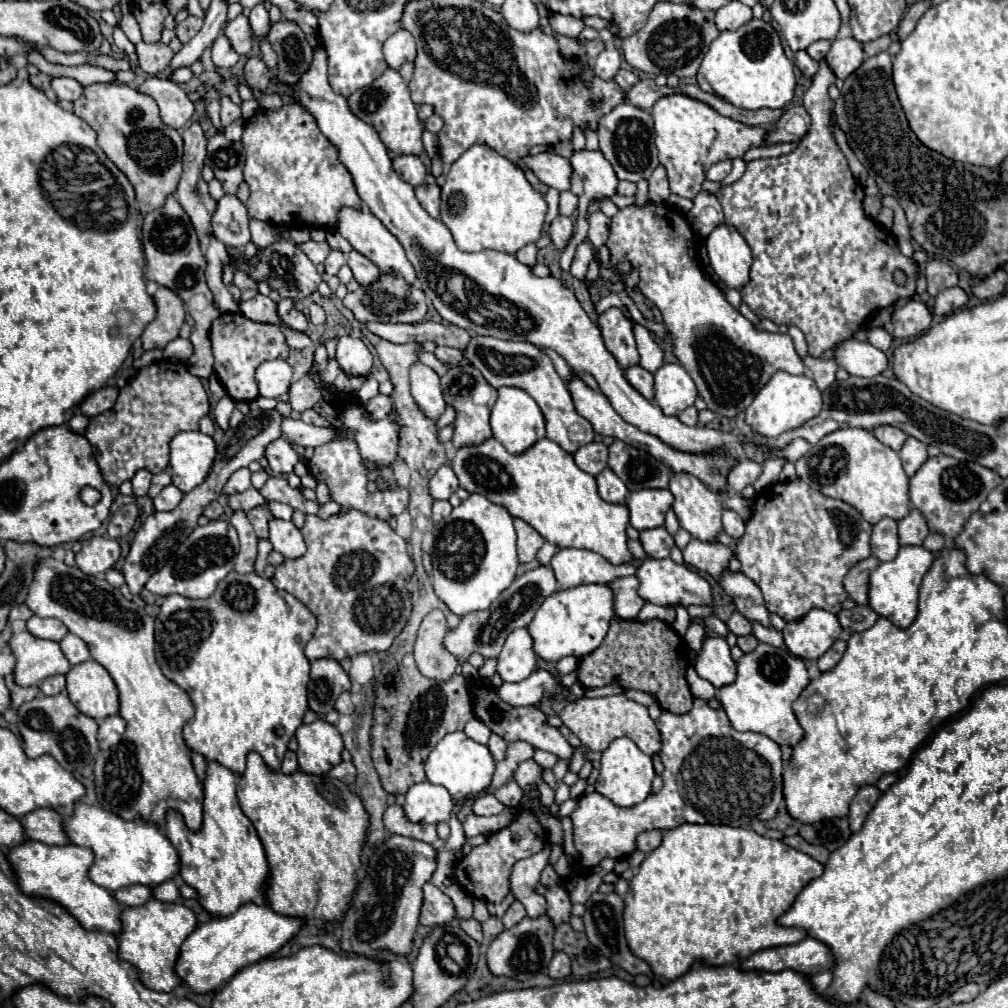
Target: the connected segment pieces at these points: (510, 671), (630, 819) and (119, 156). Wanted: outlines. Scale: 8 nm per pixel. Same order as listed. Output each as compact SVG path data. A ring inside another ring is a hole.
M526 627L514 629L498 655L498 667L496 671L504 681L522 681L526 679L538 663L538 655L534 651L534 641Z
M694 699L694 707L692 707L688 713L684 713L684 715L676 715L676 713L664 711L664 713L660 715L660 719L656 721L656 727L658 727L658 731L660 731L660 741L662 741L660 757L662 757L662 763L664 763L664 773L662 773L662 777L664 777L664 787L662 787L660 793L648 795L642 803L638 803L638 805L634 805L634 807L628 807L628 809L614 805L608 797L600 795L598 791L594 791L594 793L584 793L584 795L578 799L580 805L578 805L578 809L572 813L572 823L574 823L574 845L576 845L578 853L580 853L580 861L576 863L576 865L580 865L580 871L582 871L582 865L584 865L584 869L590 869L590 867L596 867L596 865L598 865L602 859L606 859L606 857L608 857L608 859L628 857L632 851L636 851L636 837L638 837L640 833L644 833L644 831L650 831L650 829L664 829L664 831L668 831L668 829L680 827L682 823L700 823L700 825L702 825L702 823L720 823L720 825L732 825L732 827L750 827L750 823L752 823L754 819L768 821L768 819L772 819L772 817L776 815L776 811L778 811L778 807L780 807L780 803L782 803L782 799L784 799L784 795L782 795L782 753L780 753L780 745L778 745L776 741L772 741L770 737L760 735L760 733L740 733L740 731L736 731L736 729L730 725L730 721L728 721L724 709L710 709L708 703L702 701L702 699Z
M92 83L84 87L80 97L70 105L74 113L96 131L98 145L106 157L112 159L134 185L140 213L162 207L166 197L176 189L182 173L182 137L160 119L156 101L128 85Z

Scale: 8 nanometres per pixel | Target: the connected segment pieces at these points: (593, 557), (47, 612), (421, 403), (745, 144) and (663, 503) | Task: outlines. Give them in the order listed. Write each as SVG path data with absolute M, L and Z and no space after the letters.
M560 549L550 567L556 573L556 581L562 589L570 589L582 583L612 583L618 577L634 575L636 567L632 563L612 565L598 553L586 549Z
M54 557L42 559L38 565L38 571L34 575L34 581L30 585L26 605L38 615L38 617L56 617L60 619L70 633L78 635L86 641L92 659L98 661L108 669L112 675L118 693L120 693L120 717L128 723L122 741L96 755L94 763L94 783L96 783L96 797L98 805L110 813L116 813L124 821L136 821L138 815L144 821L150 821L158 827L164 825L164 817L168 815L168 809L176 809L184 821L188 821L188 829L200 829L202 825L202 783L198 781L190 751L182 739L182 727L192 721L194 707L190 697L172 681L168 681L160 667L156 665L154 657L154 619L134 601L124 599L120 589L112 587L104 575L86 575L78 567L68 567L62 561L56 561Z
M416 363L410 369L410 385L412 385L412 397L418 403L418 407L430 417L438 419L444 413L444 399L442 389L436 371L426 367L424 363Z
M686 93L660 97L660 101L656 101L650 113L656 129L658 159L668 171L670 191L680 197L694 199L706 179L706 171L714 163L744 157L748 149L768 145L766 127L748 127L740 121L732 121L730 117L716 113L708 103L696 101Z
M640 489L630 493L626 507L630 511L630 525L638 531L664 525L664 515L670 509L674 497L668 489Z

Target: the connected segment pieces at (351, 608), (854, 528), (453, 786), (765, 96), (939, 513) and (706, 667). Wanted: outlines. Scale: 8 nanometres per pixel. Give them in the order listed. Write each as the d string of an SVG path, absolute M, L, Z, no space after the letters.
M348 509L328 519L306 515L302 535L308 547L306 555L298 559L284 559L280 565L276 565L272 583L300 599L318 619L318 627L306 645L306 657L310 661L326 657L342 661L360 653L388 651L412 613L412 597L408 597L406 583L414 573L414 565L408 553L408 543L396 535L396 531L386 521L368 517L358 509Z
M796 479L790 483L776 483L774 487L758 493L754 513L746 523L746 535L738 541L734 553L742 563L742 573L760 587L766 609L780 615L784 621L798 621L814 607L830 613L842 611L842 601L848 599L844 577L858 561L870 555L870 533L872 525L864 521L852 505L840 499L830 499Z
M456 731L456 733L448 733L432 749L430 757L426 759L426 779L434 785L444 785L454 799L462 799L472 793L480 793L490 785L494 765L496 763L486 745L472 741L470 737L466 737L464 731Z
M752 19L736 31L722 31L716 41L712 41L700 69L700 88L716 94L740 109L778 109L790 105L794 97L794 63L784 55L778 33L770 23L762 19Z
M944 453L930 457L912 477L910 477L910 501L926 517L930 531L942 533L948 541L954 539L964 521L980 507L988 493L1000 485L1002 477L978 463L956 461L954 457L944 457Z
M706 637L694 667L696 673L714 687L728 685L736 679L736 663L730 657L730 647L724 637Z

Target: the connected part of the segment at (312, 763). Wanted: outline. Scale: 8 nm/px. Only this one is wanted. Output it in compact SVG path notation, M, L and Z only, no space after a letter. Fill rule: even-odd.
M322 719L310 725L302 725L296 731L296 739L298 739L296 751L298 765L300 771L308 775L324 775L342 761L340 757L344 749L342 737L334 725Z

